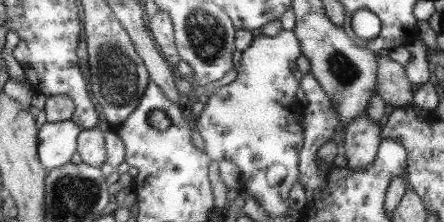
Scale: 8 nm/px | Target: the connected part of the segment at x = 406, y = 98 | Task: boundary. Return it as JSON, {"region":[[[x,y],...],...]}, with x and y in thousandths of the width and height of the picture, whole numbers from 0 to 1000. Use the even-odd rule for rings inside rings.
{"region":[[[851,252],[849,428],[865,446],[874,491],[928,473],[932,428],[912,302],[878,257]]]}

